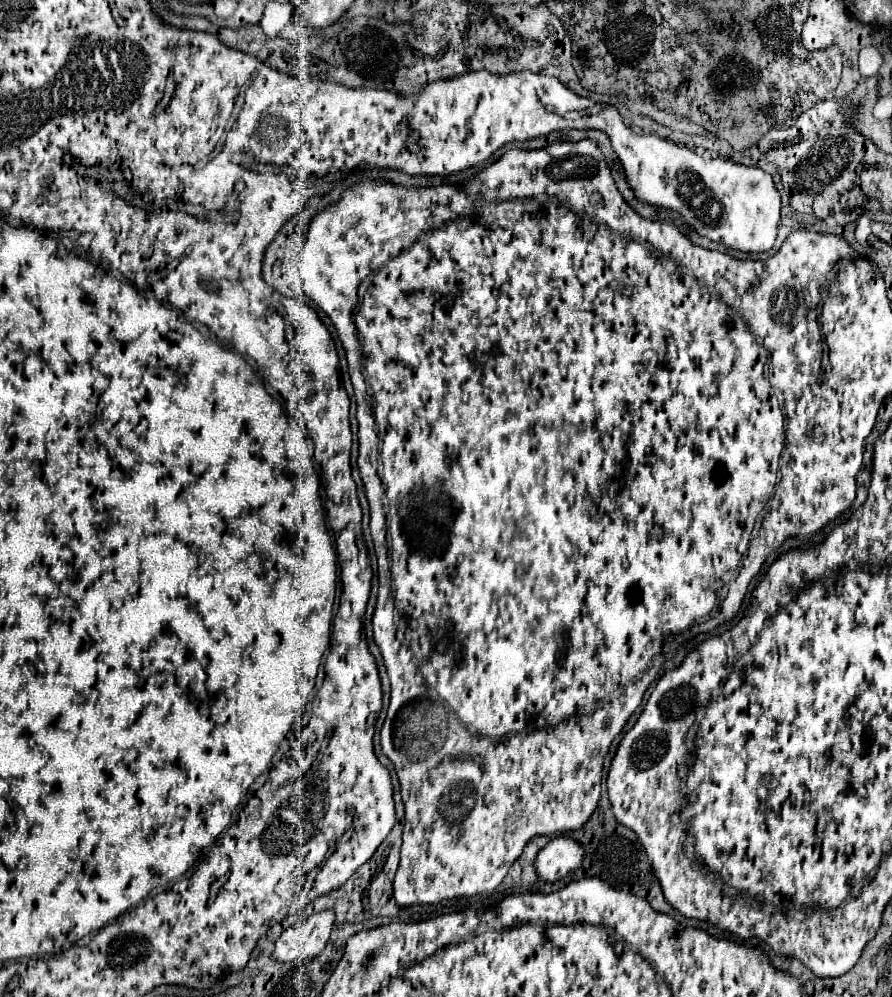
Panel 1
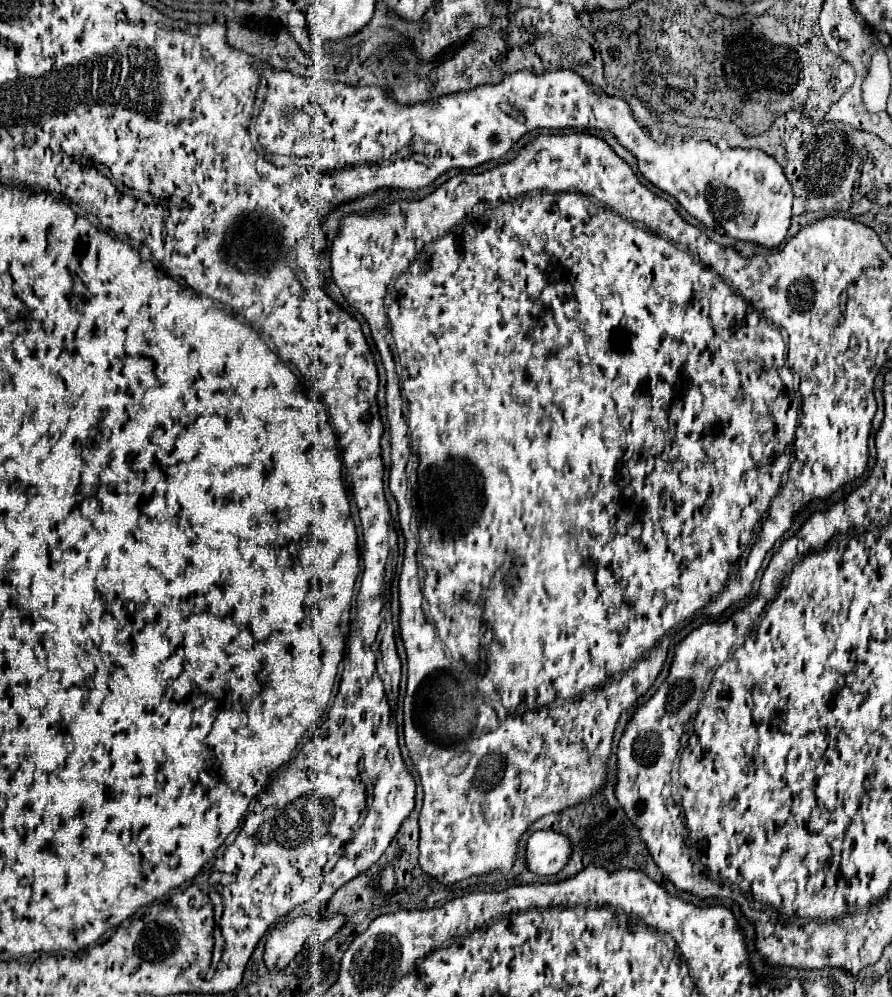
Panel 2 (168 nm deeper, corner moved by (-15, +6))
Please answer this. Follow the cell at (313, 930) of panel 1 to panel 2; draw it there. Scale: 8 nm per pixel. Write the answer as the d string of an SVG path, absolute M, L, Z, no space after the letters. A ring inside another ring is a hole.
M334 914L324 920L302 916L302 918L290 920L284 926L274 928L266 940L266 950L264 950L266 968L268 970L286 968L306 942L310 947L322 944L332 934L336 934L342 924L344 924L344 918L340 914Z

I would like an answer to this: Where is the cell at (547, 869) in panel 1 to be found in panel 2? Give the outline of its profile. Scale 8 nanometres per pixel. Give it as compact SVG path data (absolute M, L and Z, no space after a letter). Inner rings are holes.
M536 830L526 842L526 866L538 876L560 872L570 858L570 844L564 834L554 830Z

